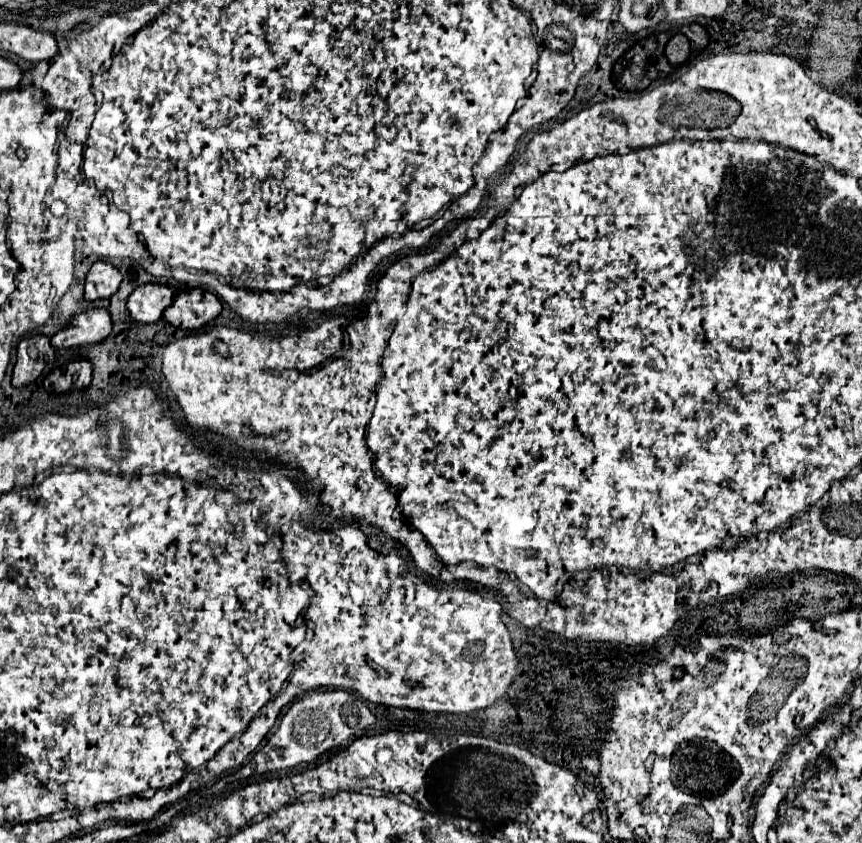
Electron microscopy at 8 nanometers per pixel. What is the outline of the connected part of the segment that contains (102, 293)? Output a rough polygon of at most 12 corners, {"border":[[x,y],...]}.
{"border":[[95,261],[85,279],[85,299],[107,299],[121,283],[109,261]]}

